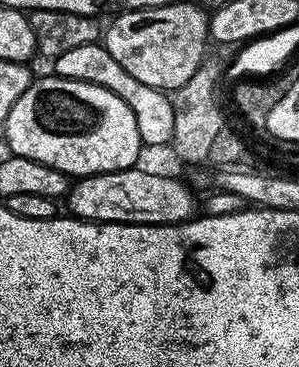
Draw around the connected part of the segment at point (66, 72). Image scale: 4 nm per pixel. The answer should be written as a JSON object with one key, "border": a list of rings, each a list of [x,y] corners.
{"border":[[[86,43],[86,47],[77,47],[71,51],[65,51],[62,55],[54,58],[55,76],[66,79],[67,81],[81,81],[90,83],[98,87],[106,87],[130,111],[134,111],[134,123],[138,123],[138,135],[140,136],[141,146],[148,145],[168,145],[174,135],[174,107],[172,106],[172,97],[165,90],[146,87],[146,83],[138,83],[130,71],[122,71],[118,67],[118,62],[114,60],[114,55],[104,49],[100,43]]]}

